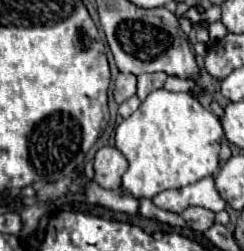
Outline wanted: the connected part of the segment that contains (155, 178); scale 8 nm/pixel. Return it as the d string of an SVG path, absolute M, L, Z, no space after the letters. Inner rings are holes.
M156 89L128 119L116 127L116 149L128 161L122 187L138 199L152 199L160 191L180 189L214 175L218 171L222 137L224 131L220 119L202 107L192 93Z

